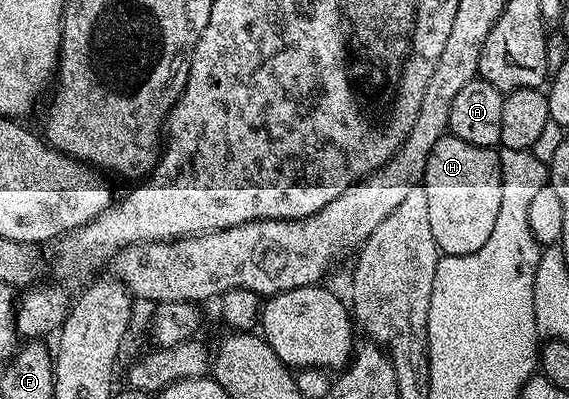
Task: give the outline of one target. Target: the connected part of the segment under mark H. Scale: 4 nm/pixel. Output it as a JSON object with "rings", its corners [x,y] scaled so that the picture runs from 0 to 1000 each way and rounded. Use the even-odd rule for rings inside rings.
{"rings":[[[782,336],[756,381],[742,469],[749,476],[749,509],[754,514],[756,576],[761,579],[764,612],[779,639],[810,642],[833,634],[854,612],[868,576],[870,549],[875,546],[882,511],[879,396],[866,373],[828,366],[803,341]]]}

